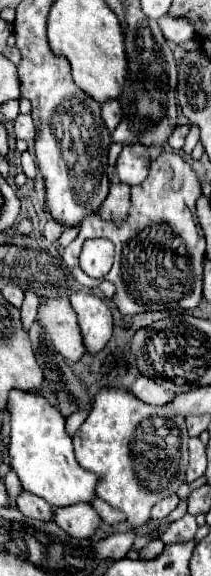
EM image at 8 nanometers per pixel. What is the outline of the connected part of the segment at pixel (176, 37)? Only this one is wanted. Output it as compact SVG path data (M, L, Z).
M163 16L159 20L159 26L163 30L163 36L175 44L179 42L187 42L189 38L193 38L193 26L189 24L189 20L179 20L179 18L171 18L171 16Z

